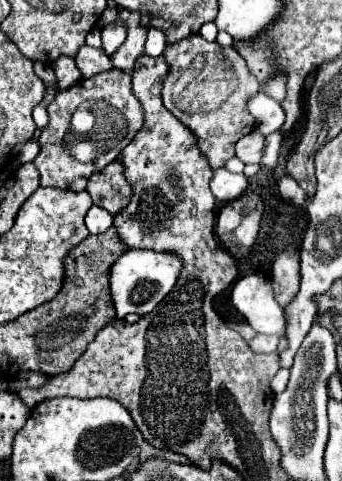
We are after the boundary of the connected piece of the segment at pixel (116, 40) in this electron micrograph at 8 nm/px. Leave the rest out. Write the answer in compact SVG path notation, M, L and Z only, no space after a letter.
M114 21L105 26L101 31L103 50L112 55L114 49L118 49L126 39L126 25L122 21Z

